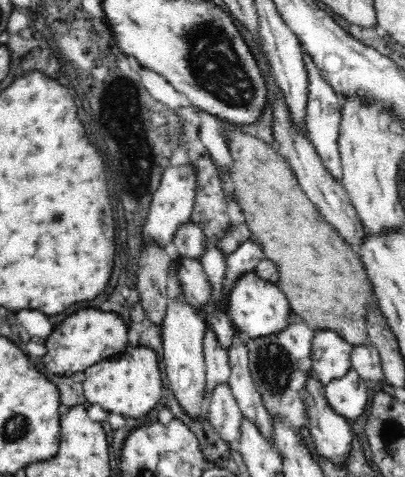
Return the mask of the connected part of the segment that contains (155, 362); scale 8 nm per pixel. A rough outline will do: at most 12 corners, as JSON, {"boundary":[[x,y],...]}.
{"boundary":[[153,348],[84,370],[86,402],[137,420],[166,380]]}

